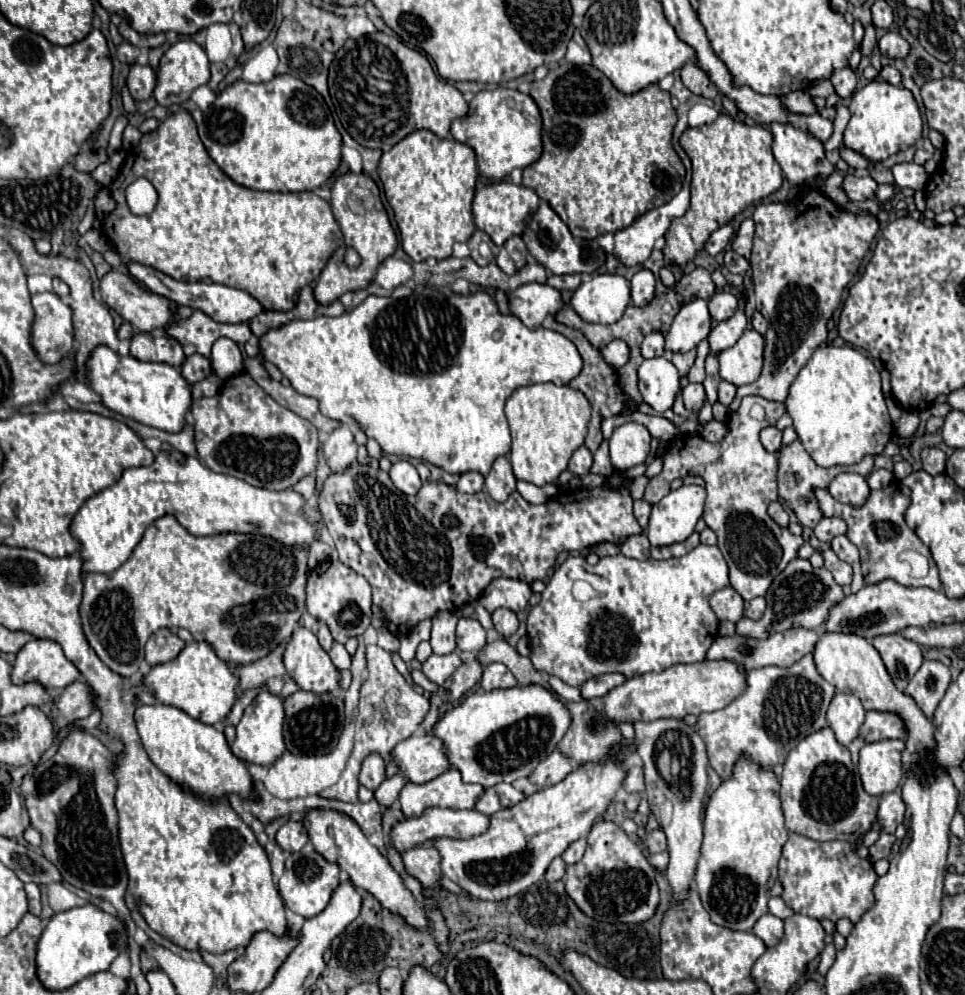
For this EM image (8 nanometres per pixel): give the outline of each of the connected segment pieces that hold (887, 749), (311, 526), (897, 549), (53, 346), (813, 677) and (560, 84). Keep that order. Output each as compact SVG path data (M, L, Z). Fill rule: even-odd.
M879 740L865 744L859 752L859 776L871 796L895 792L903 780L903 740Z
M163 450L155 462L149 468L129 468L123 472L123 476L109 488L97 492L91 496L75 514L71 522L73 536L81 542L81 558L83 558L83 572L115 572L121 564L129 560L135 546L141 542L141 536L149 524L153 524L157 518L171 514L177 518L177 522L193 536L215 536L225 532L237 532L237 534L261 534L267 536L279 544L293 546L293 548L305 548L319 540L321 528L323 528L323 516L319 510L315 510L315 518L305 516L307 500L297 494L295 490L265 490L255 488L239 478L217 474L205 464L201 464L197 458L185 456L177 450Z
M899 480L881 488L881 490L871 490L871 494L867 496L865 504L861 508L851 506L851 504L841 504L837 500L833 500L833 496L829 494L829 490L825 488L815 488L813 490L817 496L817 504L823 512L825 518L841 518L847 524L847 538L849 542L853 542L859 552L861 552L861 570L865 576L865 584L879 584L887 578L899 582L901 586L929 586L933 590L941 590L941 582L937 576L937 566L931 564L929 574L921 580L915 580L909 576L911 568L909 564L905 564L903 560L899 560L899 554L903 550L917 550L921 554L925 554L931 560L931 552L929 548L915 536L915 532L907 526L903 514L911 502L911 488L901 484Z
M53 292L31 296L35 318L31 326L31 346L43 364L59 364L73 346L71 308Z
M809 654L809 656L803 656L797 664L789 666L789 668L765 666L765 668L749 670L749 680L747 680L747 686L745 686L743 694L721 710L699 714L699 720L695 724L695 732L705 740L707 752L709 752L709 762L721 778L731 776L733 762L741 754L747 754L751 760L755 760L763 768L773 768L775 764L785 762L787 754L803 738L807 738L809 734L827 726L825 714L827 714L827 708L829 708L833 696L835 696L835 688L817 672L817 668L813 664L813 656Z
M561 62L559 68L557 70L551 70L543 80L531 82L529 96L539 106L541 118L543 118L543 134L541 134L541 138L543 138L543 154L541 154L541 158L537 162L533 162L531 166L527 166L523 170L523 186L533 188L541 200L547 200L549 206L559 214L559 218L569 226L569 230L571 230L571 234L575 238L593 240L599 234L623 230L623 228L631 226L637 218L641 218L645 212L649 212L651 208L655 208L655 200L657 200L657 206L667 204L681 190L683 180L685 180L685 166L681 164L681 160L677 158L677 154L675 154L675 150L671 146L671 134L673 134L673 126L677 122L677 114L675 114L675 108L671 106L671 96L667 92L659 90L657 84L651 84L651 86L643 88L641 92L627 96L627 94L621 94L611 84L611 80L601 70L597 70L595 66L573 66L573 64Z

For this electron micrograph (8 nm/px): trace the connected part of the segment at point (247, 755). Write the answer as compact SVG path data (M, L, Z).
M261 692L247 708L237 724L237 738L231 746L233 754L249 764L261 764L269 766L273 760L277 760L285 752L285 742L283 742L283 722L285 722L285 708L283 700L275 694Z

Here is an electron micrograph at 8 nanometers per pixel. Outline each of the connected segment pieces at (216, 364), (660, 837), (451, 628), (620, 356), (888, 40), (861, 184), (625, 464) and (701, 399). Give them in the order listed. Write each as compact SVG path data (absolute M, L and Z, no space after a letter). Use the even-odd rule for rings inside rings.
M219 338L213 344L211 364L213 364L215 374L223 380L227 380L229 376L241 374L243 372L243 356L241 356L239 346L229 338Z
M653 830L647 834L647 846L649 846L649 852L661 852L667 848L667 840L665 840L665 834L661 830Z
M437 612L433 616L433 628L431 628L429 642L435 654L451 654L457 650L455 626L457 626L457 616L451 612Z
M613 340L601 350L601 354L603 354L605 362L617 370L629 360L629 346L623 340Z
M887 32L879 40L879 50L881 50L883 56L887 56L891 60L897 60L897 58L905 58L911 52L911 46L909 46L909 42L901 34Z
M843 176L841 188L849 200L867 200L867 198L873 198L873 194L877 190L877 182L869 176L863 176L863 178Z
M627 422L615 428L611 436L611 462L615 468L625 470L647 462L651 452L651 434L643 424Z
M687 384L683 390L681 390L681 396L683 396L683 402L685 402L685 408L689 412L699 412L705 404L705 390L703 390L703 384Z

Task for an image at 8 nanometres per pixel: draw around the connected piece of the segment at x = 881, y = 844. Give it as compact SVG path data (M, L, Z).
M881 832L879 840L869 848L869 852L871 852L871 860L875 862L875 860L879 860L879 858L889 858L889 856L891 856L891 848L893 848L895 842L897 842L897 838L895 838L893 834L889 834L889 832Z

